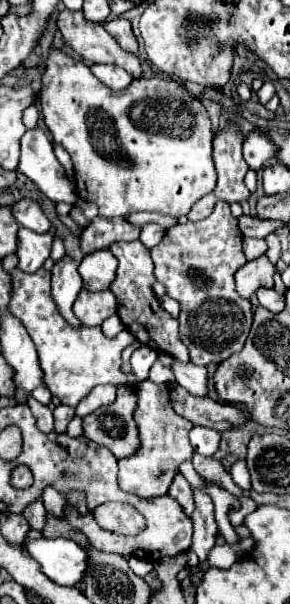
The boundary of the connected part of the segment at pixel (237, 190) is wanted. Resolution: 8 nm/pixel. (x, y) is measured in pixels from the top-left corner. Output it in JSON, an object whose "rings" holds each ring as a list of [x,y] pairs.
{"rings":[[[227,123],[221,131],[215,133],[215,137],[213,137],[213,161],[215,161],[215,171],[217,171],[217,185],[215,185],[215,189],[209,195],[201,197],[193,205],[193,209],[189,213],[189,219],[193,219],[193,221],[205,219],[213,211],[217,201],[227,201],[227,203],[237,201],[237,203],[241,203],[241,201],[245,201],[249,197],[249,189],[243,183],[243,177],[245,177],[249,167],[243,161],[241,145],[243,145],[243,131],[241,131],[241,127],[237,123]]]}

